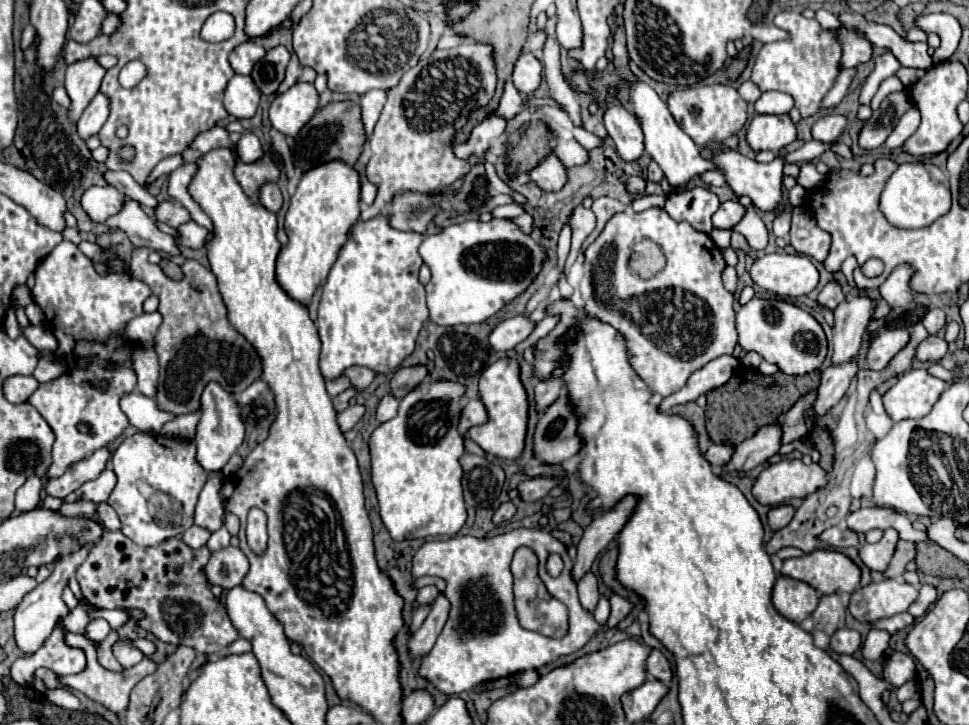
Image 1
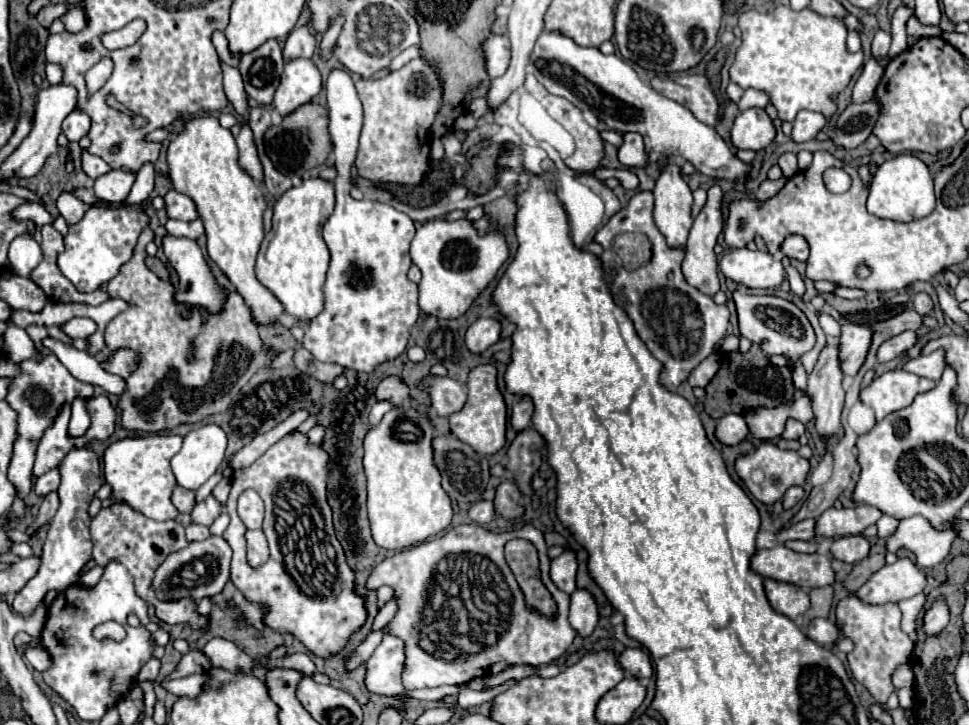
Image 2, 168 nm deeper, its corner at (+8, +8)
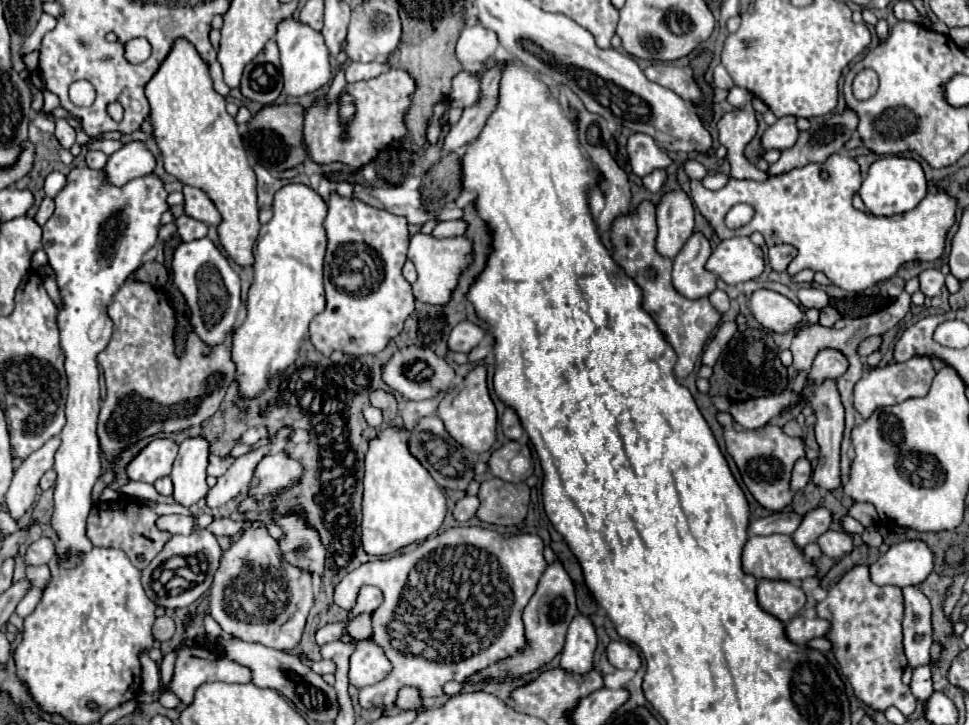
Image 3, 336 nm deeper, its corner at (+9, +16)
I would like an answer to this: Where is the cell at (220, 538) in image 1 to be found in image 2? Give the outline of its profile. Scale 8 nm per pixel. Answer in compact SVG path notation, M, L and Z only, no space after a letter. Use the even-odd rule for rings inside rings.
M189 524L185 528L185 534L187 534L187 540L189 542L195 542L195 540L205 540L211 536L209 528L207 526L199 526L199 524Z

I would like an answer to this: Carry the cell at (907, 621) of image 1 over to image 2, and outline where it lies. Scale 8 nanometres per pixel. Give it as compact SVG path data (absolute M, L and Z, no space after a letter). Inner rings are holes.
M849 596L837 604L835 616L841 632L855 642L853 652L847 654L853 676L873 694L877 702L885 704L889 694L893 692L893 684L891 684L893 670L899 664L907 662L913 650L913 640L901 630L899 606L891 602L881 606L871 606L871 604L863 604L855 596Z

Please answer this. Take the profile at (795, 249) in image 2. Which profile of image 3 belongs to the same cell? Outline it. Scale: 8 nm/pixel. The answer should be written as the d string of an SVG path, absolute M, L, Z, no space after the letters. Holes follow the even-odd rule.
M778 244L768 248L768 264L774 272L784 272L794 256L796 256L796 250L788 244Z

